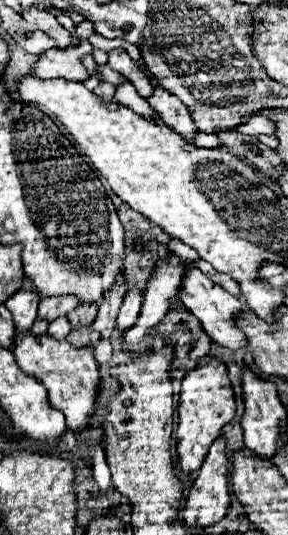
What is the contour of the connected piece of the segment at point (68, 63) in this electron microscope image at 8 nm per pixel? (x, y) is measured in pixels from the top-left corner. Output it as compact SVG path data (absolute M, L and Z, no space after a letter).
M82 40L78 48L48 48L38 56L38 62L32 64L32 74L38 78L66 78L82 82L90 74L80 64L80 58L92 50L88 40Z

